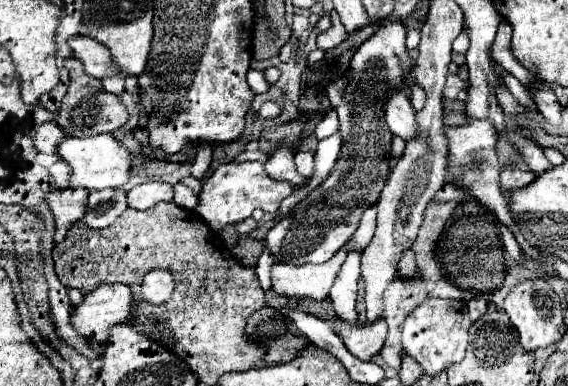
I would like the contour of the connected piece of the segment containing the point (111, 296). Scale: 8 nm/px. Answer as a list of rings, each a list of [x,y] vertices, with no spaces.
[[[123,283],[99,285],[93,293],[85,295],[83,303],[73,311],[73,325],[79,335],[89,341],[105,343],[107,333],[119,323],[129,321],[133,313],[133,293]]]

